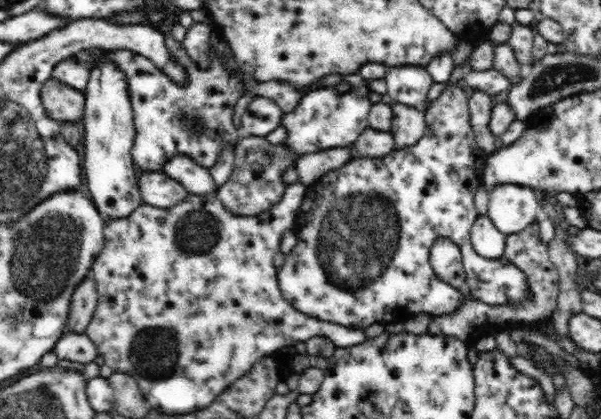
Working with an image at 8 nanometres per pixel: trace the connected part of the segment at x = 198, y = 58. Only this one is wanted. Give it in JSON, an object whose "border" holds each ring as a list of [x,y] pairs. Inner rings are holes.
{"border":[[[195,23],[186,30],[182,41],[190,60],[202,69],[207,68],[211,62],[210,37],[213,31],[214,27],[207,23]]]}

